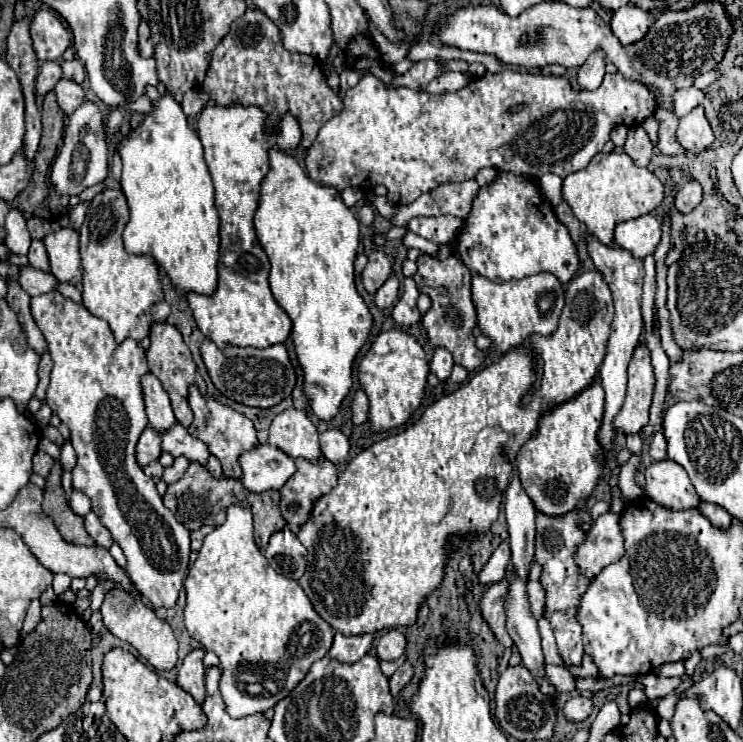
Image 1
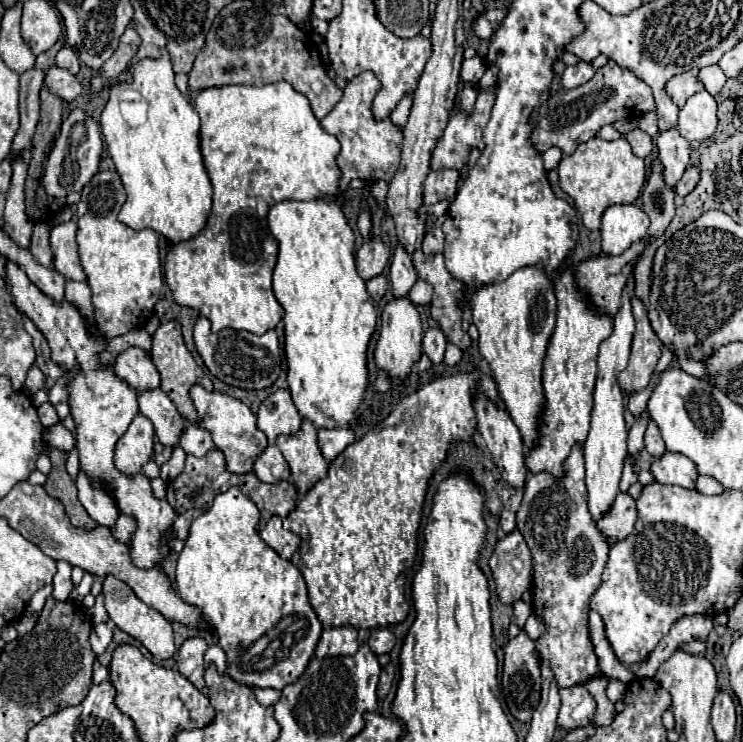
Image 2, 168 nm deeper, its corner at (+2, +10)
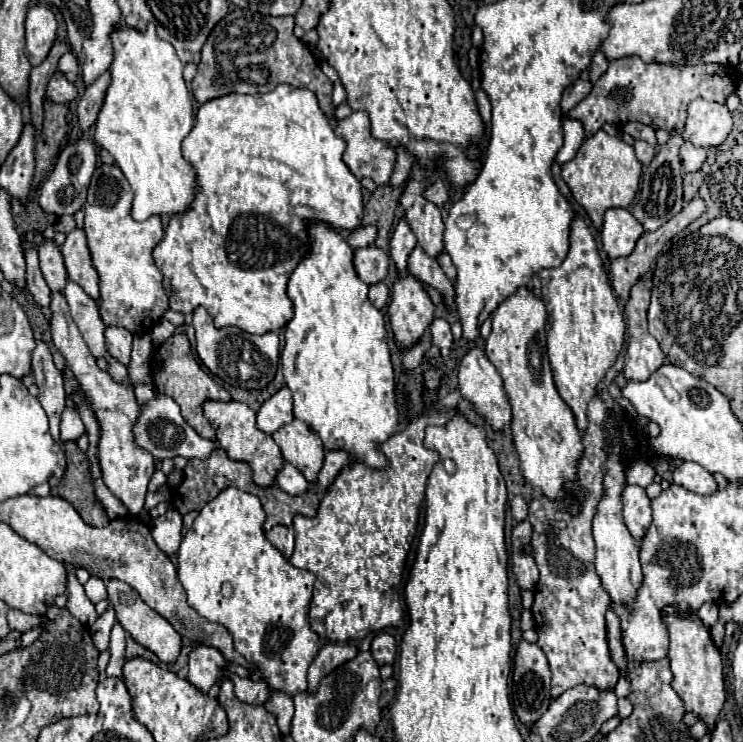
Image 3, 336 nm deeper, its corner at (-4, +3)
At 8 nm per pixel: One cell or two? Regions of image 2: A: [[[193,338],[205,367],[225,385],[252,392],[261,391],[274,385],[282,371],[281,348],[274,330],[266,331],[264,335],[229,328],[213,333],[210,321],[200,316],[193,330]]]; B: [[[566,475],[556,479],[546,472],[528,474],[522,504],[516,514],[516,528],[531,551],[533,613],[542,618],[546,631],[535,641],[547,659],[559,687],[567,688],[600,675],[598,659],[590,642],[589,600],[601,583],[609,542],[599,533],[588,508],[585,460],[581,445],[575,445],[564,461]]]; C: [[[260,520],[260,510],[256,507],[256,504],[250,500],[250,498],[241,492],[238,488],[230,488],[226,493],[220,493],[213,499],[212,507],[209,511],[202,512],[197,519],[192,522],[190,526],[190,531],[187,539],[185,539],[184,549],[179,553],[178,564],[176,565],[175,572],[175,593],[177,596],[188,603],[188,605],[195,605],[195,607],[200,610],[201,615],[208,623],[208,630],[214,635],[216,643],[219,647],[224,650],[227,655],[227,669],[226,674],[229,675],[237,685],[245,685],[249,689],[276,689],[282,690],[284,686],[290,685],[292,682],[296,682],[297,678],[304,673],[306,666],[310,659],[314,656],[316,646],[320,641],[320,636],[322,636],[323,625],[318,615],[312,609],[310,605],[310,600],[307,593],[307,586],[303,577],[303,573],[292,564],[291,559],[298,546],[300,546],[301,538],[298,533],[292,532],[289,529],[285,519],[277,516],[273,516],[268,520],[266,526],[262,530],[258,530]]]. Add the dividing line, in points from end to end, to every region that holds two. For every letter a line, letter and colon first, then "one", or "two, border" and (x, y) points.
A: one
B: one
C: two, border (259, 530), (259, 536), (281, 558), (290, 561)

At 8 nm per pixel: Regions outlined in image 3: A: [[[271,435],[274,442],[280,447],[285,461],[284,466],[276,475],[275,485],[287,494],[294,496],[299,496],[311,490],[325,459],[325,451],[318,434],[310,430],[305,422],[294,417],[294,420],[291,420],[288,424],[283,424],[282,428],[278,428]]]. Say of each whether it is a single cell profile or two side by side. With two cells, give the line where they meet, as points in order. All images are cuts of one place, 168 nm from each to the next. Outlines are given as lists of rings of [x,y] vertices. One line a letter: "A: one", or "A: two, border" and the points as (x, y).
A: two, border (285, 462), (287, 461), (297, 467), (313, 484)

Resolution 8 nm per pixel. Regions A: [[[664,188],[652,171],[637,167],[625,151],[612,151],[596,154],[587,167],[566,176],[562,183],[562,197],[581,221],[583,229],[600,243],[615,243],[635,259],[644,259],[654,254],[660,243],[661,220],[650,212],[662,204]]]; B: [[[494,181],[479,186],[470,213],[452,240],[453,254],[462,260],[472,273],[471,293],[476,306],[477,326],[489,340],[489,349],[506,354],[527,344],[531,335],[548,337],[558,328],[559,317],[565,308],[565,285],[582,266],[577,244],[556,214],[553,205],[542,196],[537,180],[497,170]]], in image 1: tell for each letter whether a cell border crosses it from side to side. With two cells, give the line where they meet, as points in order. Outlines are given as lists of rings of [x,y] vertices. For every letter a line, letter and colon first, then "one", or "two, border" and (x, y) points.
A: two, border (649, 214), (644, 213), (618, 222), (613, 227), (613, 242)
B: two, border (473, 275), (480, 274), (495, 282), (503, 282), (547, 271), (564, 286)

